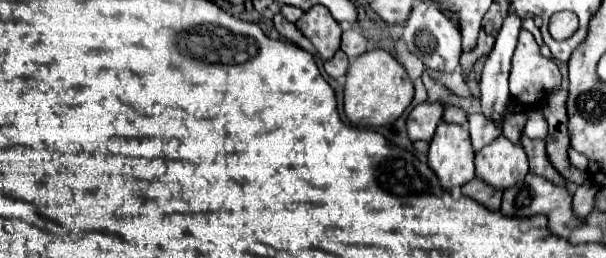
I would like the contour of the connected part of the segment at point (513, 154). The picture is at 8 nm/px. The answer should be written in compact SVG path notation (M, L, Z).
M498 136L494 142L476 152L476 176L484 182L506 190L508 186L524 180L528 172L528 158L520 144Z

